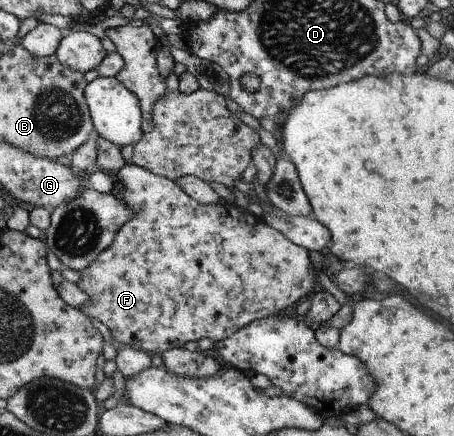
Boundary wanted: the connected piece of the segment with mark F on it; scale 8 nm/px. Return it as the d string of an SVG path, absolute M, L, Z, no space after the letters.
M131 163L125 164L116 175L114 180L121 180L125 184L125 190L118 192L114 187L113 194L124 200L128 207L134 212L131 220L128 220L114 236L114 241L107 247L87 268L81 272L81 282L79 288L88 294L90 302L81 310L91 318L97 318L111 331L112 338L119 344L127 344L129 347L141 349L148 354L162 354L172 348L183 347L191 340L199 341L201 338L209 338L213 342L226 339L234 335L240 328L254 320L265 318L266 316L277 315L279 310L285 310L297 300L305 301L308 296L312 296L313 283L317 280L316 273L319 267L311 262L309 251L294 242L291 242L282 232L270 227L262 218L257 217L248 210L237 207L234 203L217 203L212 205L201 205L192 199L175 182L165 177L157 176L151 171L139 168Z

